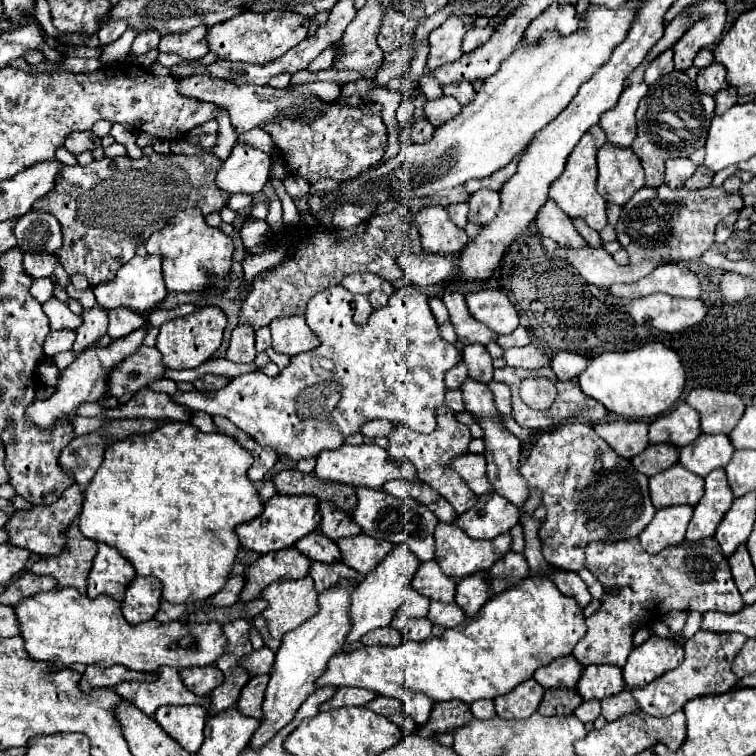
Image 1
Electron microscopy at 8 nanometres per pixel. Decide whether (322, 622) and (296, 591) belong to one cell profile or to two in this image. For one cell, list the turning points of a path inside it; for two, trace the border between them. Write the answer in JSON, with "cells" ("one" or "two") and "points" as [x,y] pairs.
{"cells":"two","points":[[275,651],[278,651],[286,632],[304,625],[306,620],[309,620],[318,613],[319,593]]}

